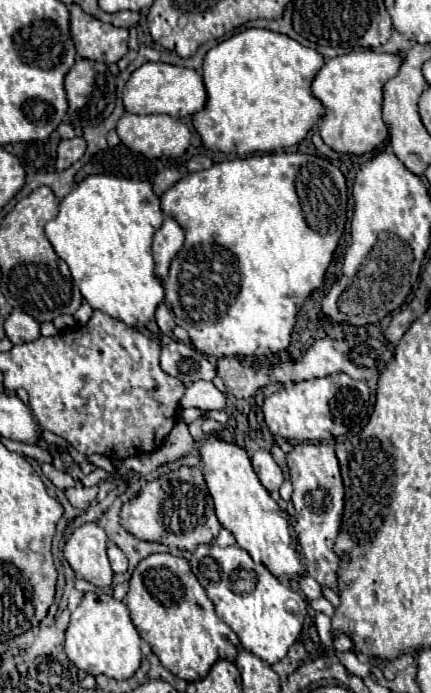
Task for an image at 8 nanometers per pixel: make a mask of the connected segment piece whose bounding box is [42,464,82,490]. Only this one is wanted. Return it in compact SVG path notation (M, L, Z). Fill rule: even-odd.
M42 464L42 470L46 470L44 474L56 484L56 488L60 488L60 490L64 490L64 488L77 487L81 488L82 484L76 480L72 480L72 476L68 476L68 474L64 474L64 472L58 472L56 468L54 468L54 472L52 472L52 468L50 466L46 466L46 464Z

